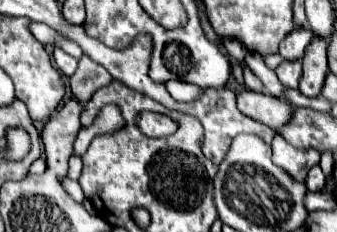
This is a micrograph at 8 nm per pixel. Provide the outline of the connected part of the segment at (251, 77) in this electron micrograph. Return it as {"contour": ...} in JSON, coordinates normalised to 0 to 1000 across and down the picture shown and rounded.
{"contour":[[[733,284],[721,293],[721,319],[727,319],[727,371],[733,371],[739,388],[780,397],[780,379],[786,379],[786,371],[774,362],[774,345],[769,345],[769,336],[763,336],[763,328],[757,328],[757,319],[751,319],[751,310],[733,293]]]}

